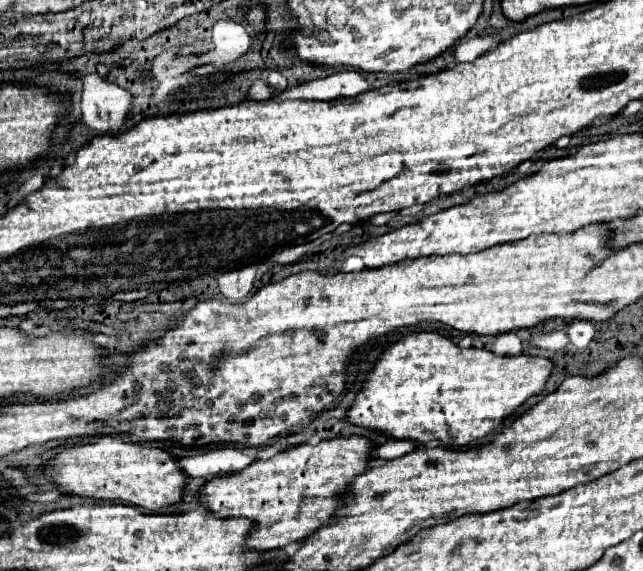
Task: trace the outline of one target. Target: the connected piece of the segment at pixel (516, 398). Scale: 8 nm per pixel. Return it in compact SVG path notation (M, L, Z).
M436 332L408 334L378 358L348 412L348 420L370 430L380 430L392 438L416 440L422 446L466 446L504 428L516 408L544 390L552 370L554 360L550 358L526 354L498 356L486 348L460 348Z

